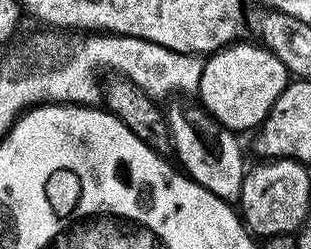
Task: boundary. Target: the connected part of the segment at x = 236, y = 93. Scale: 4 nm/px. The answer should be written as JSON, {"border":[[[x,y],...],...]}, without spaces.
{"border":[[[238,40],[224,50],[208,55],[197,89],[205,111],[218,124],[234,132],[256,131],[291,81],[289,71],[274,54],[260,44],[245,41]]]}

